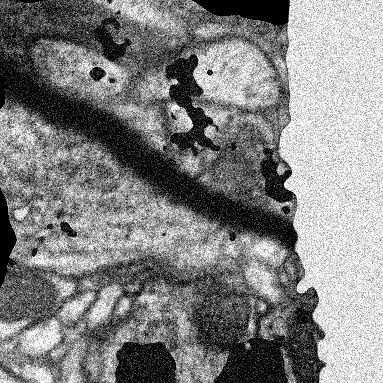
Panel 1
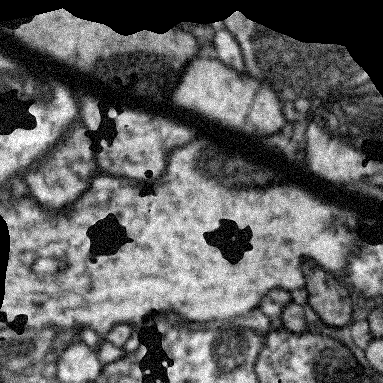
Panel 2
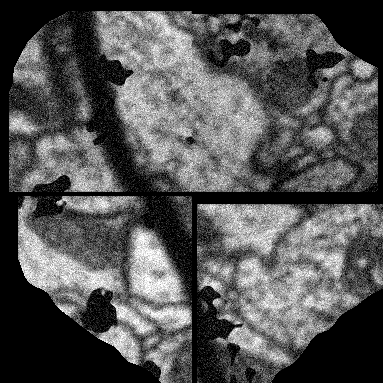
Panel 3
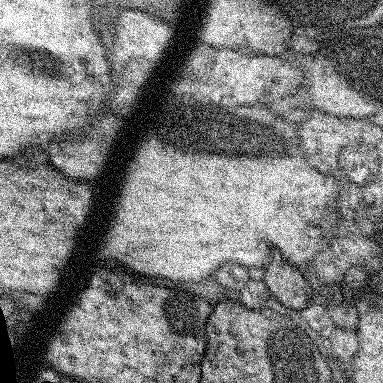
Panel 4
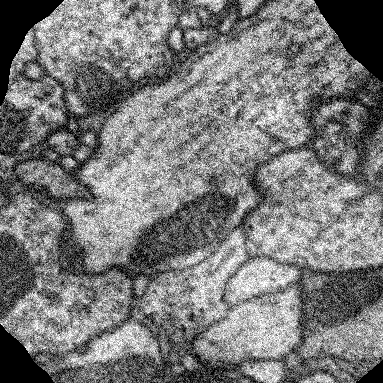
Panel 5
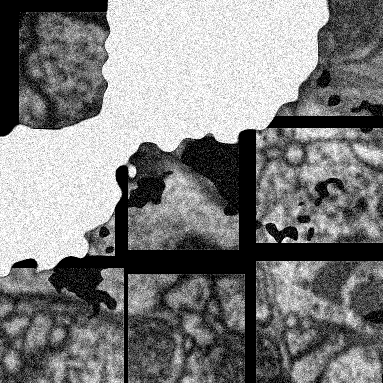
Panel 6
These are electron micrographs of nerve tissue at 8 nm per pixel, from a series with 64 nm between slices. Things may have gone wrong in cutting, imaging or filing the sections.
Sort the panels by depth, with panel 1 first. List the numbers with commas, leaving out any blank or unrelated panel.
1, 6, 3, 5, 2, 4

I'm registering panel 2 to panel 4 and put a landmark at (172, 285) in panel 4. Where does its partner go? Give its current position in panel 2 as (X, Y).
(224, 325)

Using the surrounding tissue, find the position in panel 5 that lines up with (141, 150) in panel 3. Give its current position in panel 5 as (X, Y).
(243, 164)

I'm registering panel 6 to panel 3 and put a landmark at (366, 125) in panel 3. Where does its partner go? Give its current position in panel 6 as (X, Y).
(228, 377)

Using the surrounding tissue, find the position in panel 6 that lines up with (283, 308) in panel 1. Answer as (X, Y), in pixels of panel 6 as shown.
(208, 345)

